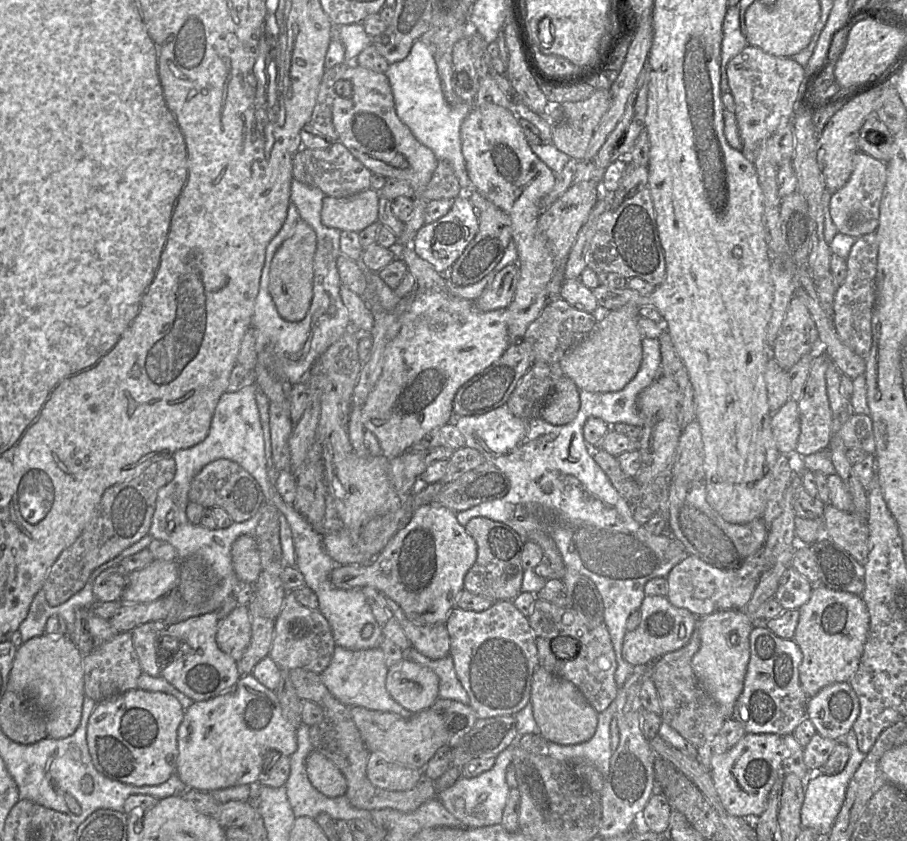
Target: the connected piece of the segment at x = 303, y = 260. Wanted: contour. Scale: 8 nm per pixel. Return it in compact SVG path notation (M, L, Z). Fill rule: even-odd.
M299 219L293 234L277 249L270 266L269 292L279 315L286 321L299 322L306 316L313 297L313 261L317 246L313 228Z

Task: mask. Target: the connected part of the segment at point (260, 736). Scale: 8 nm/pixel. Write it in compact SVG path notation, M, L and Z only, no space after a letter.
M252 674L241 676L234 686L223 693L220 693L209 700L193 702L193 704L186 709L184 718L178 728L178 757L175 774L187 789L206 793L241 785L257 786L261 779L261 765L266 752L269 750L278 750L283 756L290 757L297 749L296 730L297 729L295 729L284 717L279 700L274 691L262 685Z

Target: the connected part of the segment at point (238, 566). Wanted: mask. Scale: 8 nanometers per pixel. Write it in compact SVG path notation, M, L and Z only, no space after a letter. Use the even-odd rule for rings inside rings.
M239 536L232 544L231 559L238 580L244 585L253 585L262 570L255 538Z

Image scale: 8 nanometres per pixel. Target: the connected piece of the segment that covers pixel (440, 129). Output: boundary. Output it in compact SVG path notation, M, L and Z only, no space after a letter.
M425 33L414 42L410 53L402 61L390 64L386 73L400 120L410 129L415 138L431 149L438 161L448 162L461 187L459 197L469 199L476 187L469 179L461 150L460 127L462 121L473 109L474 104L460 103L450 106L443 95L433 49L428 45Z

